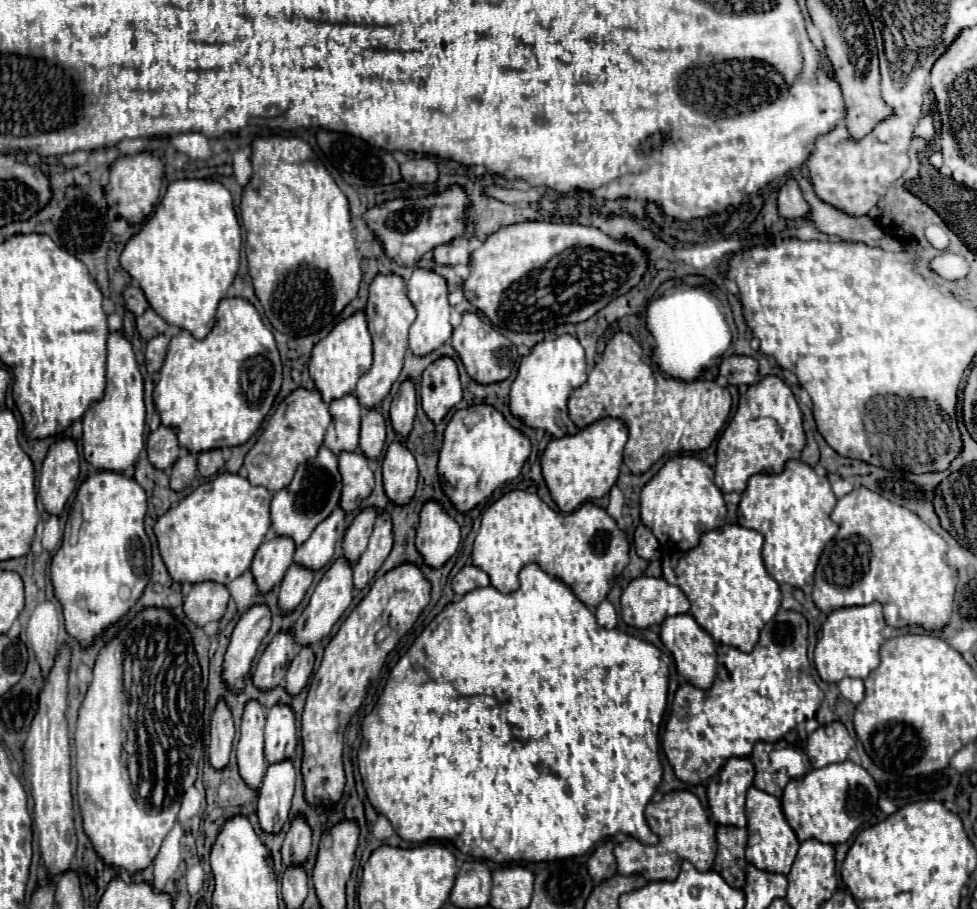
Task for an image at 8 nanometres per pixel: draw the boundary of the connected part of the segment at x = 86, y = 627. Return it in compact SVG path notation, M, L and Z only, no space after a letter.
M99 470L81 484L77 492L77 500L81 502L81 512L83 512L83 524L79 528L77 544L63 542L63 546L57 550L51 564L51 582L53 582L55 598L63 608L65 628L69 636L75 638L81 644L81 648L89 648L105 628L117 624L121 616L127 614L141 598L151 578L149 576L151 544L143 530L143 518L147 512L145 492L133 478L125 474Z

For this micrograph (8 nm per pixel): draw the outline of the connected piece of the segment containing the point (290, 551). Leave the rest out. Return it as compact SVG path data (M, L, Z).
M275 536L267 542L263 542L253 558L251 574L255 578L259 594L271 592L287 572L287 566L291 566L295 554L295 544L291 538Z

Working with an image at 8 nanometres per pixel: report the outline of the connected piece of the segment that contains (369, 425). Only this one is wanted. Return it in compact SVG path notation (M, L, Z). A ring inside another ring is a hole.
M379 408L365 410L361 418L361 440L359 450L367 454L369 460L377 460L385 444L385 418L381 416Z

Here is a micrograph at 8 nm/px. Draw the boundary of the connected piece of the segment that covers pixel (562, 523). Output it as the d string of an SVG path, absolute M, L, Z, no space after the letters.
M511 490L485 510L471 560L489 576L491 586L503 594L515 592L519 570L535 562L567 584L585 606L597 608L629 564L629 544L625 532L599 506L583 504L571 514L559 514L537 494Z

